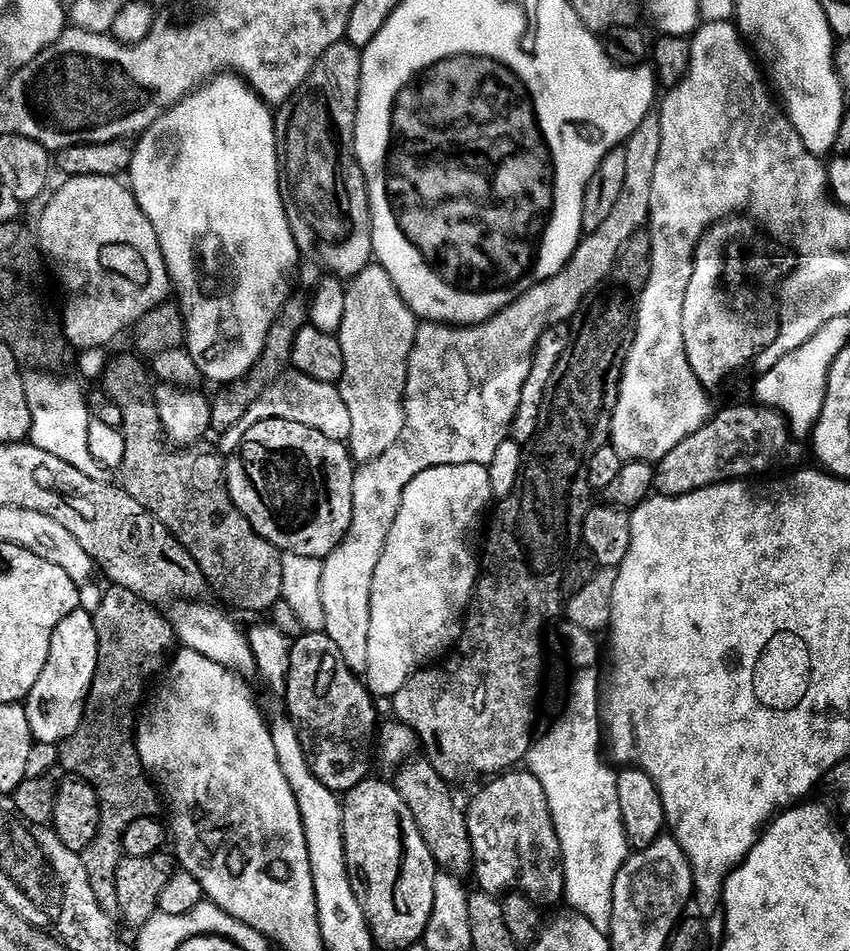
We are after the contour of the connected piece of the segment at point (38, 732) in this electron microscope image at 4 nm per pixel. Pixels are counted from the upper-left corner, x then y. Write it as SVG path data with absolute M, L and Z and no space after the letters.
M77 606L70 615L62 618L62 622L58 622L58 626L52 631L52 641L50 642L50 652L46 658L46 666L42 670L38 682L34 682L34 690L30 690L26 701L28 721L30 722L30 730L35 743L59 745L61 742L69 740L78 730L78 726L84 720L84 708L88 704L88 691L92 689L97 664L98 638L96 621L93 613Z

